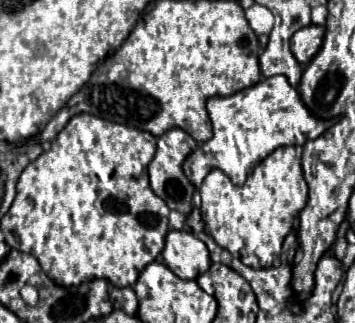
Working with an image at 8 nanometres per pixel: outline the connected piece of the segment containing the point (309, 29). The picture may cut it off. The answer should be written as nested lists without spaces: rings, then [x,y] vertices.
[[[310,24],[306,28],[300,28],[294,36],[292,36],[292,52],[296,56],[296,60],[300,64],[308,64],[316,52],[320,50],[322,46],[322,40],[324,40],[324,26],[316,26],[316,24]]]

